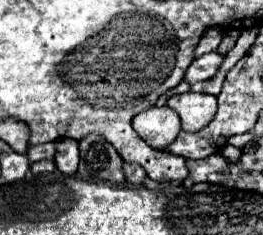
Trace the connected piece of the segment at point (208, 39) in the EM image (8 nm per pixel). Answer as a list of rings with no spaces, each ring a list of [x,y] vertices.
[[[211,27],[211,29],[207,29],[207,31],[203,33],[203,37],[201,37],[199,45],[195,47],[195,58],[206,53],[211,53],[213,49],[217,49],[217,47],[219,47],[219,43],[221,43],[221,39],[223,39],[223,31],[221,31],[219,27]]]

